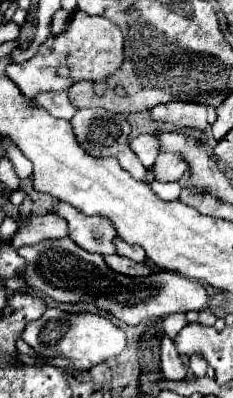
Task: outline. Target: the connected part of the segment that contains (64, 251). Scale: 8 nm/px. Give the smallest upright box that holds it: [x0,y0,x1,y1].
[17,237,207,325]

